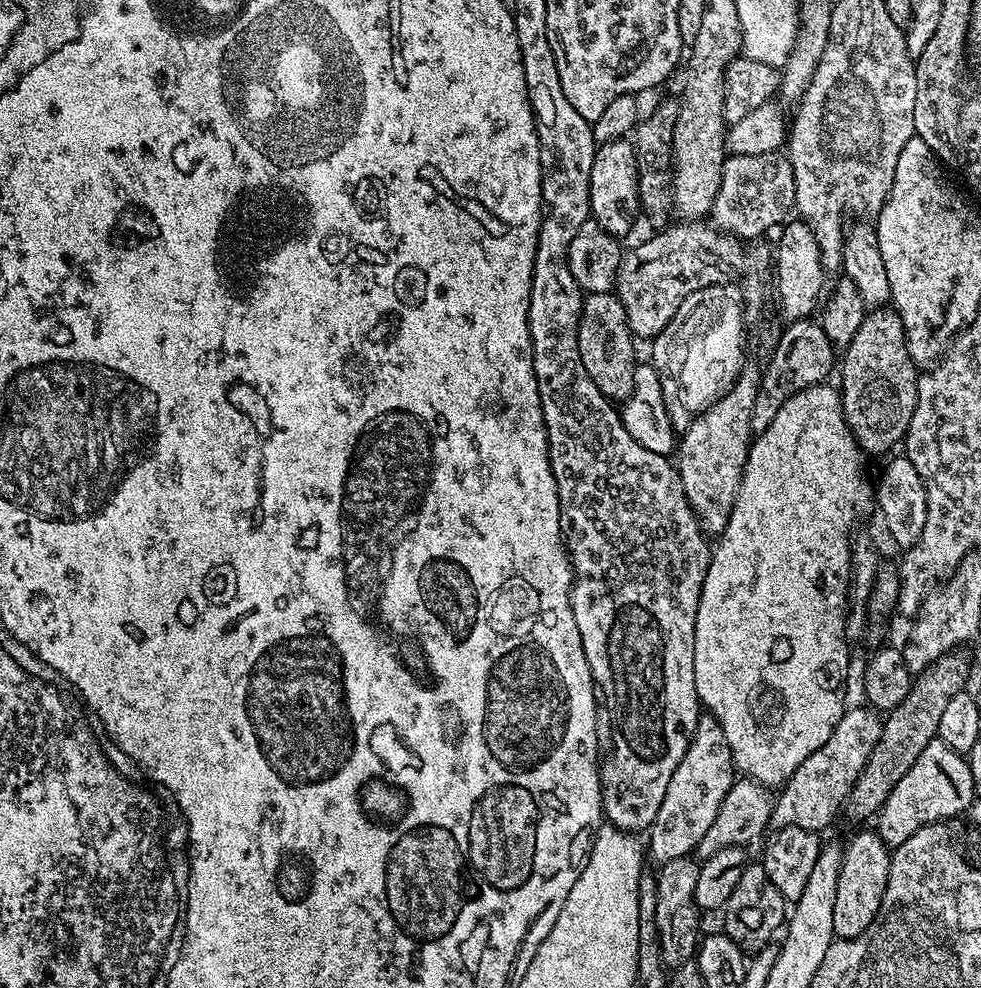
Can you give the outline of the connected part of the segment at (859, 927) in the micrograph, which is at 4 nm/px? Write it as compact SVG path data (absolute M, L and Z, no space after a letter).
M875 830L860 832L849 844L846 844L842 858L842 870L838 874L838 894L834 894L834 937L852 940L872 925L882 906L882 898L886 894L886 882L890 874L891 861L892 857L888 845L882 842L882 838Z

